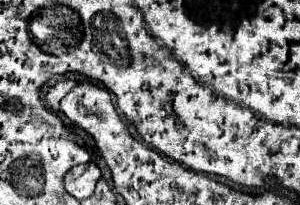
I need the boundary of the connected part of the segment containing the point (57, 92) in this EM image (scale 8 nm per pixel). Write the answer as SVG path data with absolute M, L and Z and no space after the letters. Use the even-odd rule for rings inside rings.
M62 79L62 81L58 81L58 83L48 91L48 95L46 95L46 103L48 103L54 111L58 111L60 99L62 99L74 85L78 85L78 81L72 81L72 79Z

